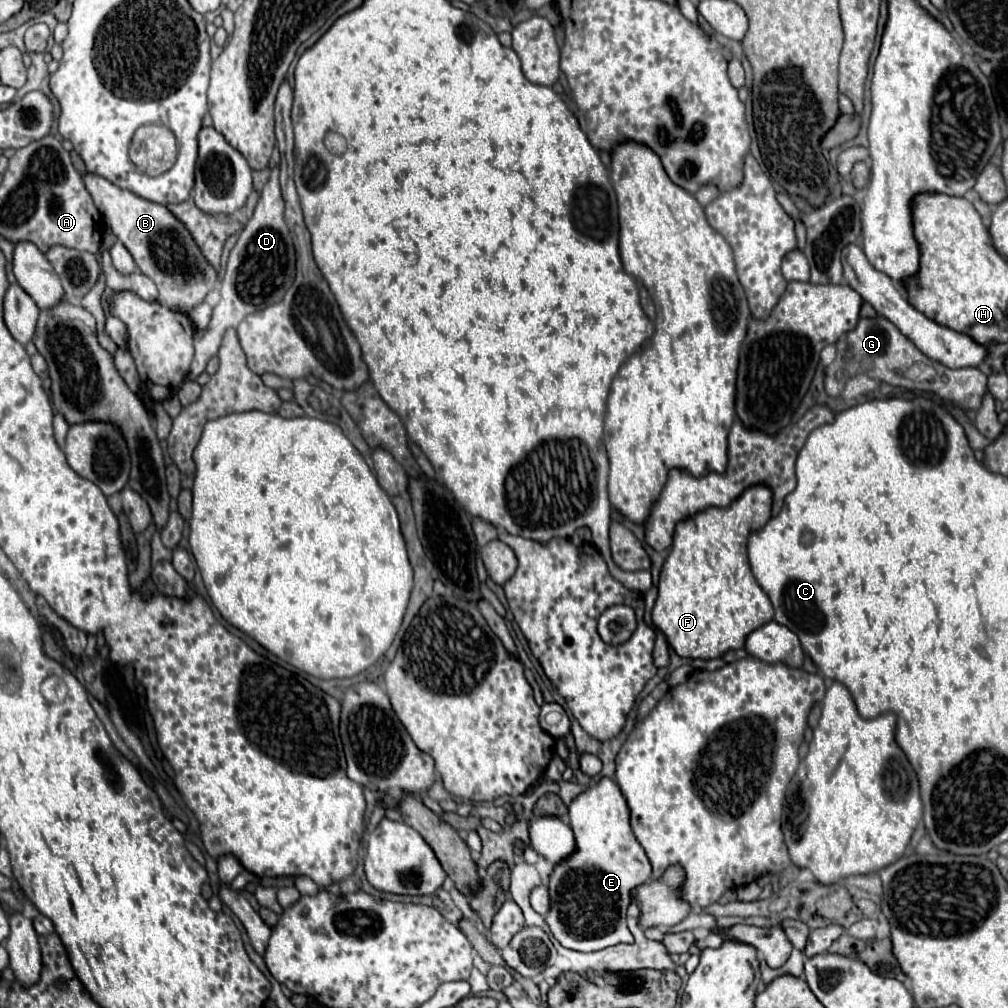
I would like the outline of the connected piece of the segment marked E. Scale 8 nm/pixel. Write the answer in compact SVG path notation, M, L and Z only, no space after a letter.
M603 777L597 785L585 789L571 801L569 819L575 833L575 851L555 865L547 881L549 913L545 923L551 935L563 947L581 953L633 941L627 927L627 909L633 901L633 889L651 879L651 863L631 831L629 809L619 785Z

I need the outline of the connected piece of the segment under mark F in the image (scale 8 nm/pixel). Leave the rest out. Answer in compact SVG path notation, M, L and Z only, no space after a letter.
M765 485L749 487L739 499L729 507L717 509L709 507L681 523L677 523L671 553L661 569L659 595L651 611L653 625L667 637L667 643L675 649L679 657L687 659L717 659L727 651L743 649L749 633L773 619L773 605L765 591L755 581L749 559L747 559L747 539L749 533L763 529L771 517L771 491Z

